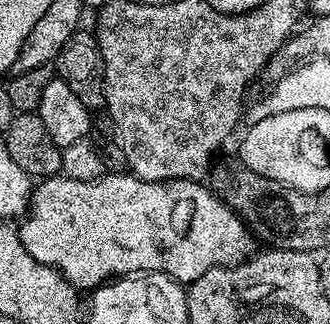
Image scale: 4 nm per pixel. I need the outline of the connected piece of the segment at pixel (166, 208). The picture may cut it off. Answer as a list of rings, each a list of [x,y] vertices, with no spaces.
[[[107,172],[97,180],[73,180],[56,176],[42,179],[32,189],[29,209],[25,217],[18,223],[17,233],[25,252],[33,256],[41,264],[54,267],[61,277],[80,292],[94,291],[96,286],[102,286],[104,282],[110,282],[112,278],[120,276],[134,276],[144,272],[167,274],[180,284],[195,282],[205,272],[209,272],[215,266],[236,266],[239,262],[246,262],[257,250],[257,242],[247,225],[238,214],[232,212],[225,203],[216,196],[215,191],[208,188],[202,181],[190,178],[179,178],[176,182],[142,182],[130,172]]]

